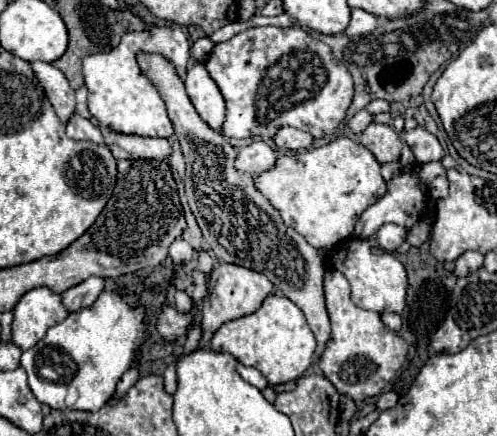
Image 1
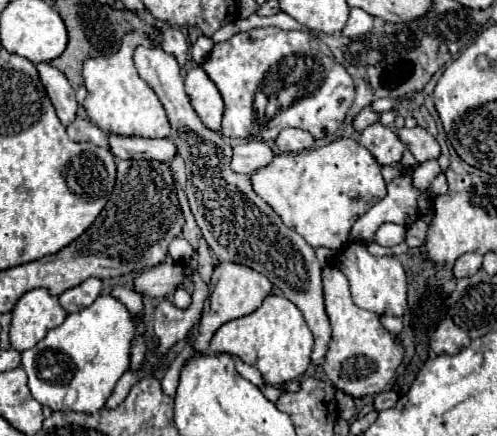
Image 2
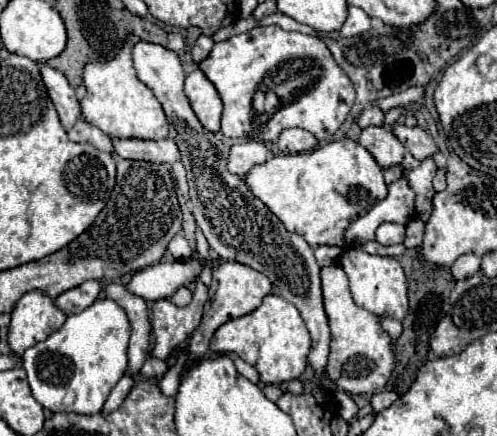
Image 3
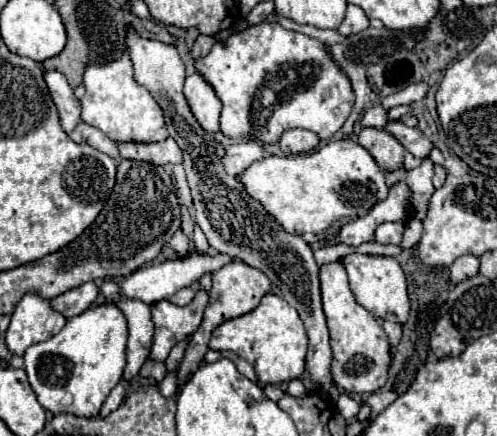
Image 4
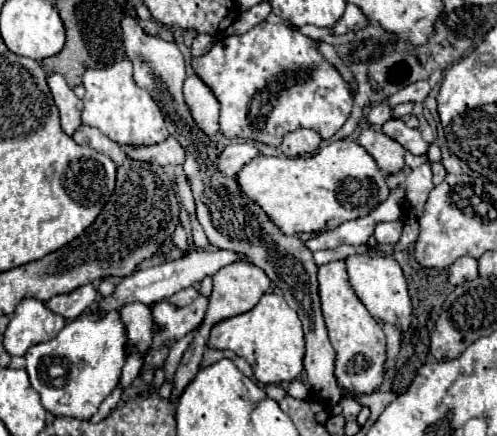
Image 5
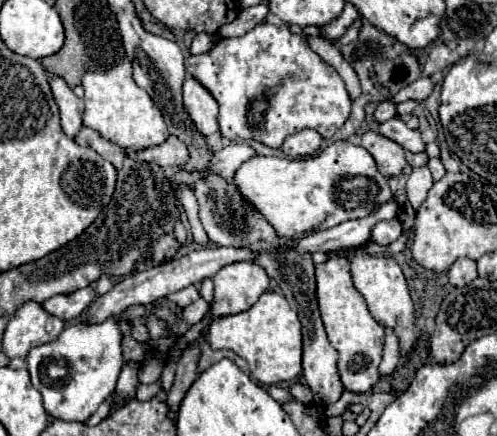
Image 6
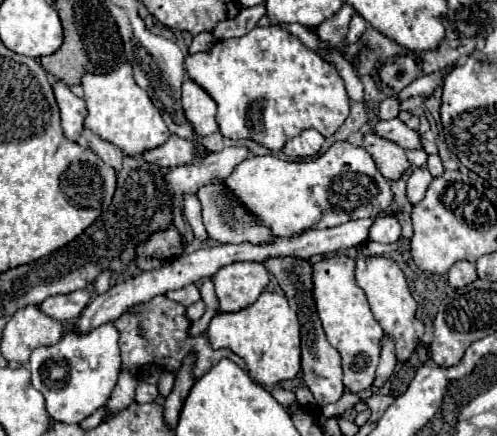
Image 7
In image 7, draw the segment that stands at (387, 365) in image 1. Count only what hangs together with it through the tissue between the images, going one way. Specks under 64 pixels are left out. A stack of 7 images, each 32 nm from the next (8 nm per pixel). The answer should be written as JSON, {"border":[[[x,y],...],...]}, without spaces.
{"border":[[[330,254],[322,262],[314,264],[312,270],[314,270],[316,310],[318,310],[318,316],[322,320],[328,342],[342,356],[344,386],[354,394],[364,392],[364,390],[372,388],[374,378],[376,378],[384,330],[374,320],[364,292],[360,292],[360,288],[356,288],[354,258],[350,258],[346,254]]]}

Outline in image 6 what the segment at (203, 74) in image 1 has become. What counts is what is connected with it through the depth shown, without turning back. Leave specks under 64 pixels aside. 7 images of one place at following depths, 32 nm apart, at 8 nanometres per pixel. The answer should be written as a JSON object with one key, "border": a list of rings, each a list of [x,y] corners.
{"border":[[[188,76],[184,80],[184,106],[190,118],[194,120],[196,128],[204,136],[210,136],[220,130],[218,128],[218,102],[194,76]]]}

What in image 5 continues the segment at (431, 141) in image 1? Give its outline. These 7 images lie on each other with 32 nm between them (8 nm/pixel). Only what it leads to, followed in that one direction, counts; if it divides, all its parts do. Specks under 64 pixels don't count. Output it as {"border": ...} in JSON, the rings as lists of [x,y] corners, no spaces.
{"border":[[[388,120],[388,124],[382,126],[382,132],[392,136],[396,142],[400,142],[408,152],[414,156],[424,156],[428,152],[428,142],[422,138],[418,128],[408,128],[402,120]]]}

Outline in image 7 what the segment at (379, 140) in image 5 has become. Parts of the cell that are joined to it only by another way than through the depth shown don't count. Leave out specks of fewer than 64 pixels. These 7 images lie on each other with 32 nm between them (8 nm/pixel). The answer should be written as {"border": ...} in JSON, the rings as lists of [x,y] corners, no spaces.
{"border":[[[374,132],[364,136],[362,148],[366,148],[370,152],[370,156],[374,158],[380,174],[388,180],[400,178],[410,168],[406,154],[404,154],[404,148],[400,148],[398,144],[386,140],[386,138],[380,138]]]}

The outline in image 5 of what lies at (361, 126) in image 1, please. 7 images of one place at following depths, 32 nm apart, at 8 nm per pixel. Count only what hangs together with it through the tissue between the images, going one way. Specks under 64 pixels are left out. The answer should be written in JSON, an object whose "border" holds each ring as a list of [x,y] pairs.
{"border":[[[376,104],[370,108],[370,112],[366,114],[366,122],[370,126],[376,126],[376,128],[382,128],[388,120],[390,120],[390,108],[386,104]]]}

